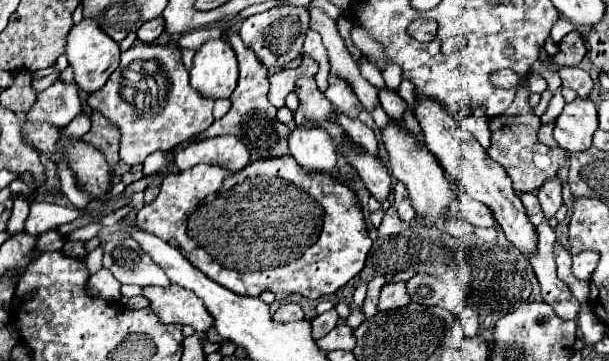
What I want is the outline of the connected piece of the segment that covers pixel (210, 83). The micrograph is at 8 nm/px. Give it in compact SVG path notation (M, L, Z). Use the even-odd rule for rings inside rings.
M207 40L195 52L191 86L209 98L229 98L237 86L237 58L225 40Z

